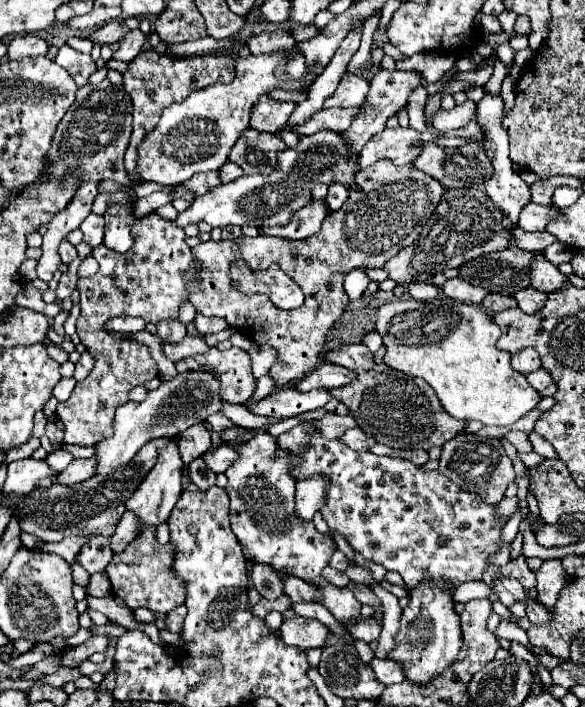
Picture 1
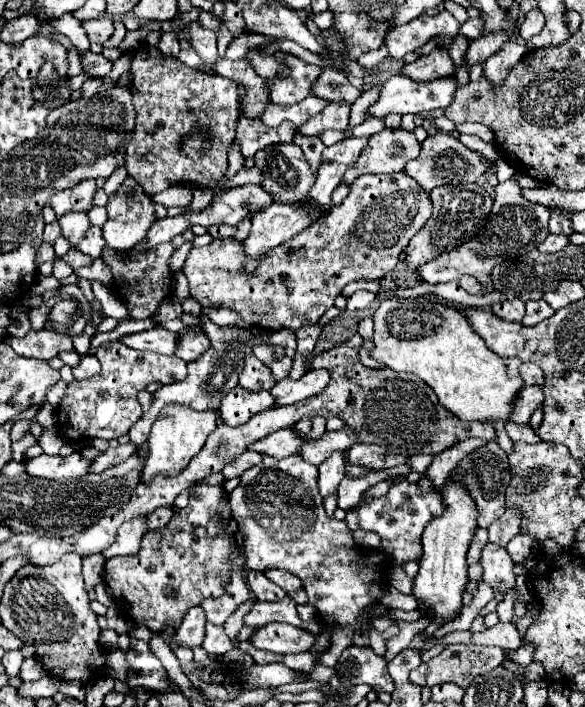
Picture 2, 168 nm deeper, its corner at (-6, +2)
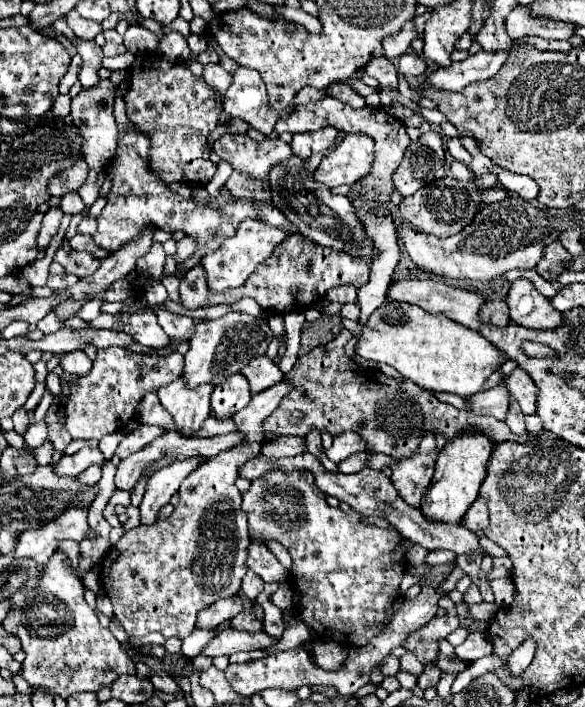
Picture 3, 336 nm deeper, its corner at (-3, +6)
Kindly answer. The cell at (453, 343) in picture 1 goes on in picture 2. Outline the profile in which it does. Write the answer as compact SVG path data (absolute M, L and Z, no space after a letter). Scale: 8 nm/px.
M384 298L374 312L374 350L372 358L396 372L408 372L422 378L438 396L440 404L450 410L460 420L472 422L492 422L508 420L514 412L518 392L524 388L524 380L518 374L520 358L500 358L492 352L486 342L474 332L468 324L468 318L462 316L462 310L450 308L442 302L426 300L402 300L402 298Z

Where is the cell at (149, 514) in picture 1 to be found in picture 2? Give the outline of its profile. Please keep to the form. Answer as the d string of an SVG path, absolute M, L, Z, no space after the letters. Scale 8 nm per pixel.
M170 406L166 408L166 412L162 412L162 416L154 422L152 432L150 432L150 456L146 460L146 468L142 472L142 482L146 486L152 484L156 474L162 474L166 478L180 474L192 460L192 456L196 456L200 452L200 448L204 446L208 434L216 428L216 414L214 412L194 412L188 406Z

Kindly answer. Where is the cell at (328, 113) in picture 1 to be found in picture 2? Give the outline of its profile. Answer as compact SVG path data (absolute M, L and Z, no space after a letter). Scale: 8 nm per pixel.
M392 76L382 84L380 98L366 116L384 118L388 114L422 114L436 108L446 108L456 92L454 78L442 78L426 84L414 84L406 76Z

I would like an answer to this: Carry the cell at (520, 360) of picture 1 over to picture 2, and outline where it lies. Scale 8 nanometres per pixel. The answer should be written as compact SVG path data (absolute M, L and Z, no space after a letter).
M524 362L520 366L520 376L524 380L524 384L544 384L544 372L538 364L532 362Z

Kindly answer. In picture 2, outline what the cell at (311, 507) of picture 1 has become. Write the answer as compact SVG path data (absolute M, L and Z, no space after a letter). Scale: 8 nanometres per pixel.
M336 452L334 456L330 456L330 460L326 460L324 464L320 464L320 474L318 474L318 490L320 496L326 498L330 494L334 494L344 478L344 458L346 454Z

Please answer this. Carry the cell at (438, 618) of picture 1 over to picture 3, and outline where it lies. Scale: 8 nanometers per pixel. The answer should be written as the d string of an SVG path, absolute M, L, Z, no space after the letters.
M475 428L463 430L459 436L455 436L451 442L443 446L443 450L437 456L433 482L429 484L421 500L421 512L429 520L449 522L449 524L459 524L463 520L465 512L479 496L479 488L487 476L487 464L491 460L493 446L495 442L487 438L487 434L477 432Z

